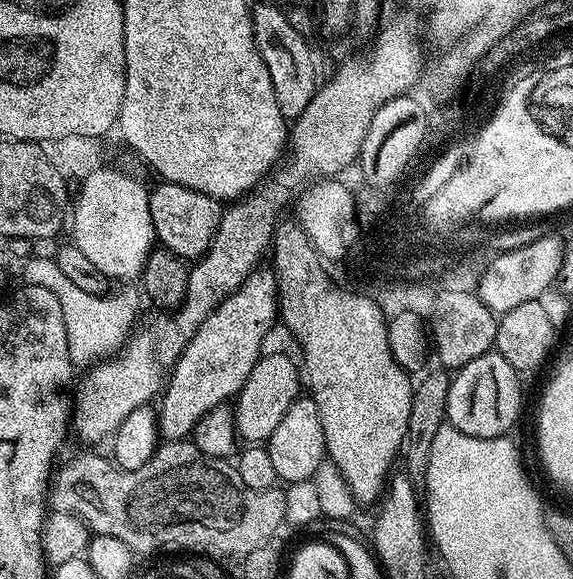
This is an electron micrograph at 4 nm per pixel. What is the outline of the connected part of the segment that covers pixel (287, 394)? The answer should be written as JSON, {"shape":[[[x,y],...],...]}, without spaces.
{"shape":[[[272,353],[269,357],[268,354],[261,356],[234,401],[237,434],[243,440],[245,437],[245,442],[248,443],[267,442],[274,427],[282,423],[282,415],[286,415],[288,408],[295,403],[301,393],[302,373],[297,362],[295,365],[284,353]]]}

